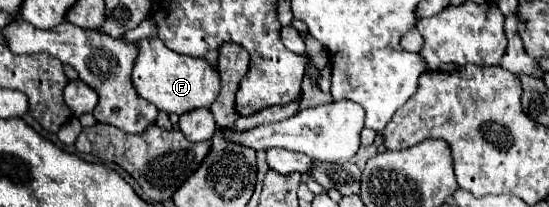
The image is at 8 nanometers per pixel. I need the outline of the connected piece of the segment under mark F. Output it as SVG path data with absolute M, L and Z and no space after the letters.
M155 36L155 38L141 38L137 42L137 58L133 64L133 74L131 82L137 90L137 94L157 106L159 110L167 114L185 114L195 108L209 108L213 100L219 94L221 80L219 72L209 66L209 62L201 58L191 58L191 56L181 56L175 54L173 50L165 48L165 44Z

